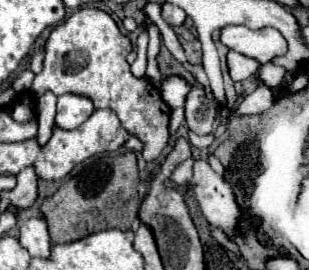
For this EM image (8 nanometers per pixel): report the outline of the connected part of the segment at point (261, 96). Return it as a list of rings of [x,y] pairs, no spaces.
[[[260,84],[252,93],[245,97],[241,107],[237,109],[237,115],[253,115],[263,113],[274,103],[271,89]]]

